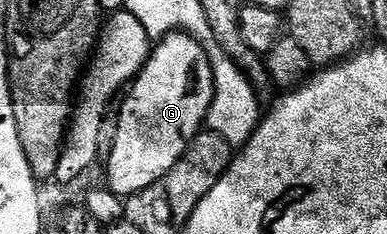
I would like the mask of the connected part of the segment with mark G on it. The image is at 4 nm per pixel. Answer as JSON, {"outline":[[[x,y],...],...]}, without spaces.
{"outline":[[[171,32],[153,45],[146,65],[138,73],[129,92],[130,97],[122,104],[122,117],[118,120],[118,133],[114,136],[110,157],[106,160],[105,183],[111,192],[123,198],[157,184],[186,153],[190,141],[203,131],[206,115],[214,101],[214,71],[210,65],[210,55],[194,37],[185,32]]]}

